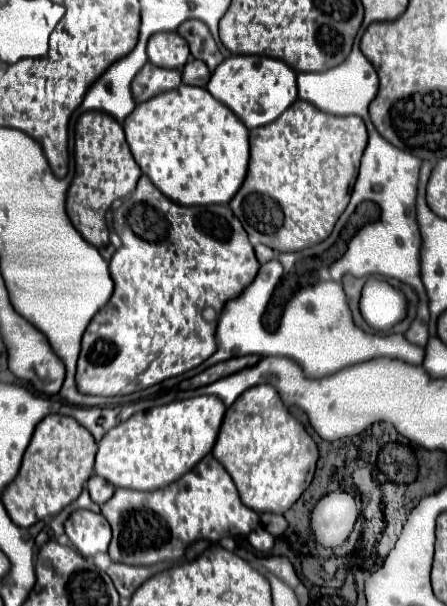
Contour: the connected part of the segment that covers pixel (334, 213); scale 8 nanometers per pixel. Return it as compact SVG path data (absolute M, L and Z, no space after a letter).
M302 99L294 101L290 109L284 111L270 125L252 129L248 173L242 187L228 203L232 213L236 213L236 217L244 225L250 241L264 243L280 253L302 251L306 247L324 241L332 233L338 217L342 215L342 211L350 201L352 183L356 179L360 157L366 143L368 143L368 133L360 117L330 115Z

